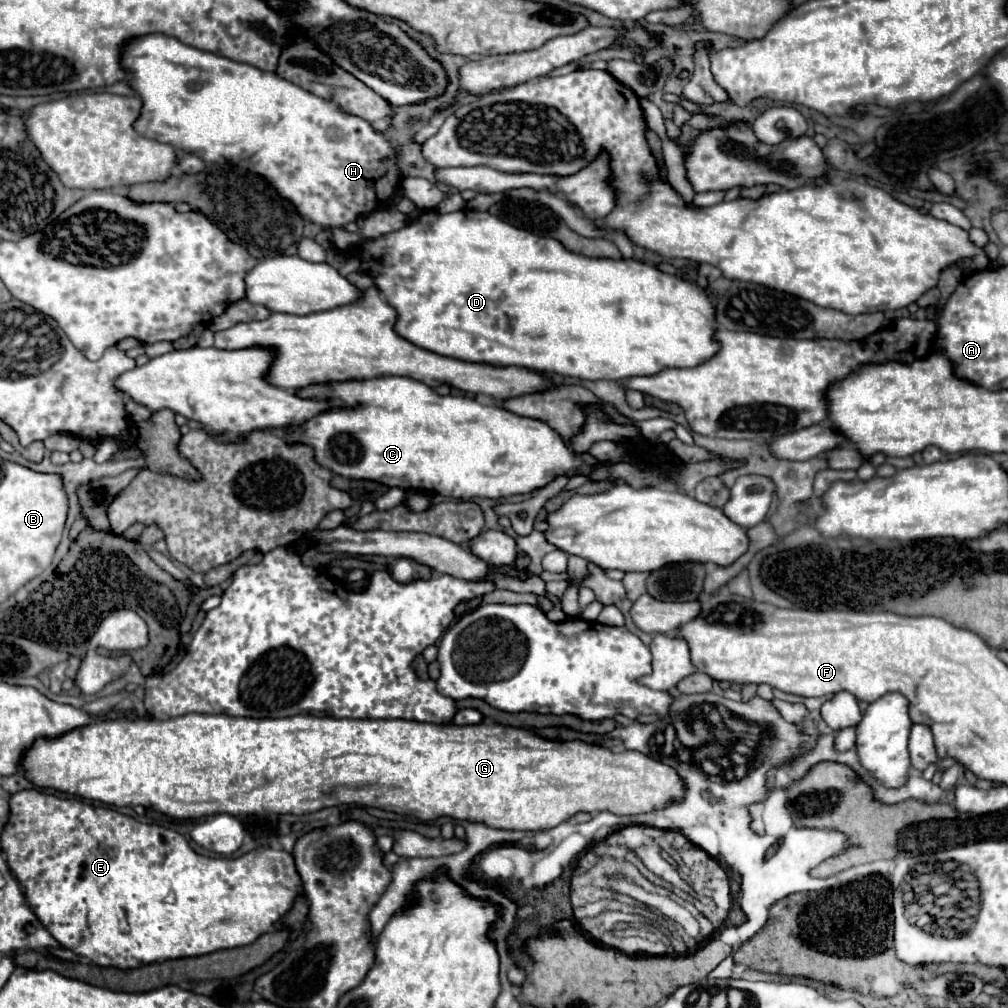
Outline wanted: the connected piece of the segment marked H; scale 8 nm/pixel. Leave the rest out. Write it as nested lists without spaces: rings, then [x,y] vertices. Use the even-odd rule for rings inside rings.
[[[162,33],[130,39],[122,47],[120,65],[130,75],[130,87],[142,101],[142,111],[134,121],[136,133],[158,143],[168,143],[202,161],[218,161],[224,157],[268,177],[280,197],[288,197],[304,217],[320,227],[338,227],[356,221],[358,215],[366,215],[384,205],[398,185],[400,169],[394,159],[394,149],[380,131],[360,117],[340,113],[332,101],[320,101],[320,97],[304,93],[304,89],[276,77],[276,73],[184,45]]]

